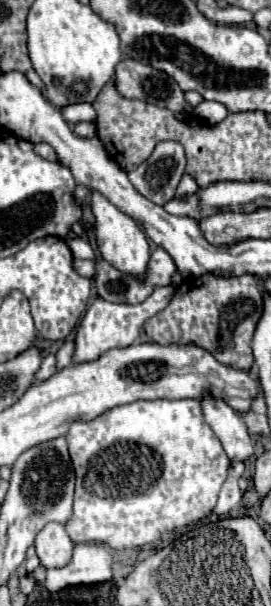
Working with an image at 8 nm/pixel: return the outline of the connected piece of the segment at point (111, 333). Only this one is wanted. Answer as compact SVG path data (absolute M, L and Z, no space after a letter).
M160 287L144 303L138 303L138 305L110 303L106 299L96 297L94 303L88 307L86 315L80 321L80 327L78 327L78 333L76 333L74 363L94 361L102 353L106 353L108 349L114 349L114 347L130 347L132 343L136 343L138 337L140 337L140 333L142 333L144 321L150 319L152 315L156 315L158 311L162 311L170 303L172 295L174 295L174 289L172 287Z

